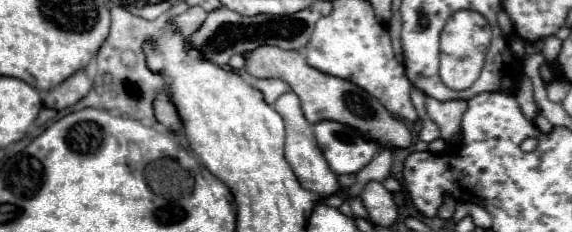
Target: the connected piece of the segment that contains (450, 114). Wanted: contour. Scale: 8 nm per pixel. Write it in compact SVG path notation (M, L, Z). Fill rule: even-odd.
M427 97L425 109L429 119L439 127L441 139L451 147L457 149L461 143L461 117L467 109L465 101L437 101Z

